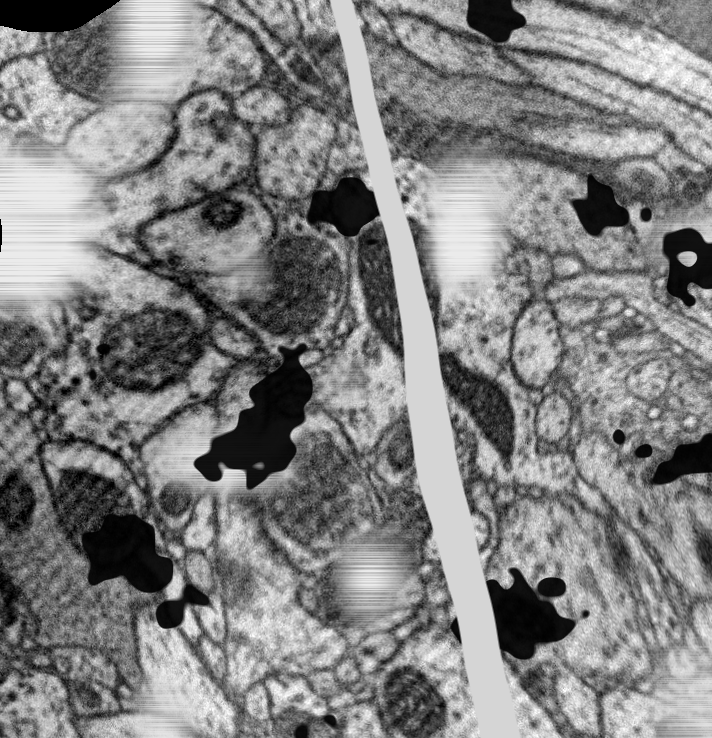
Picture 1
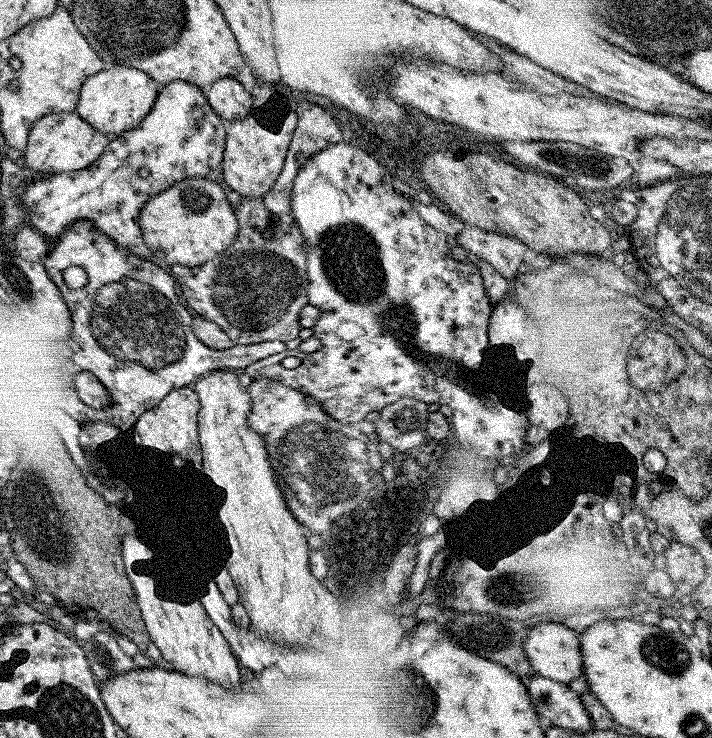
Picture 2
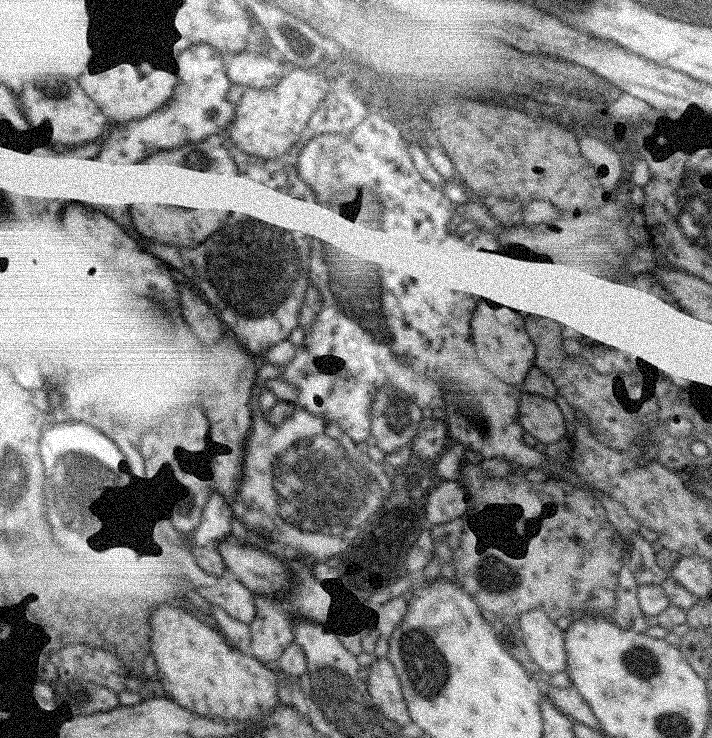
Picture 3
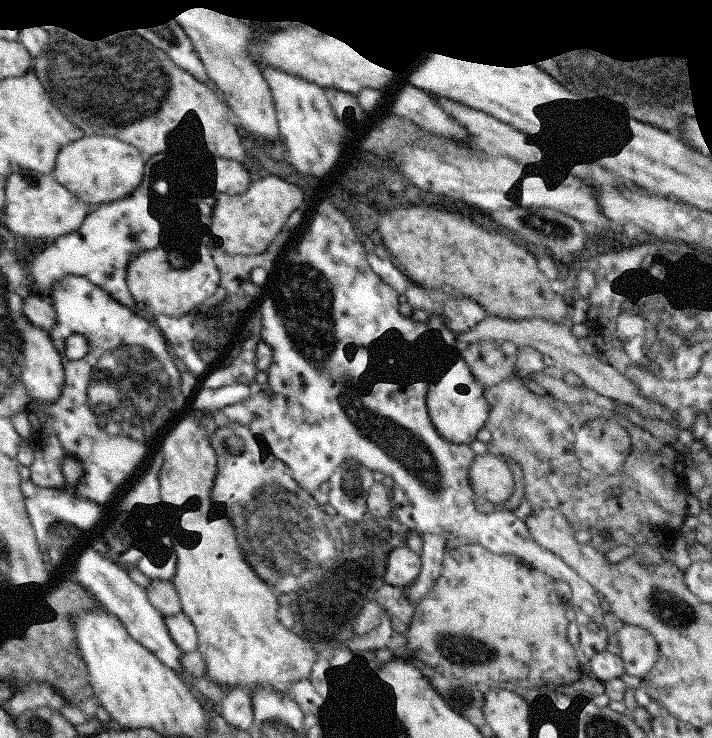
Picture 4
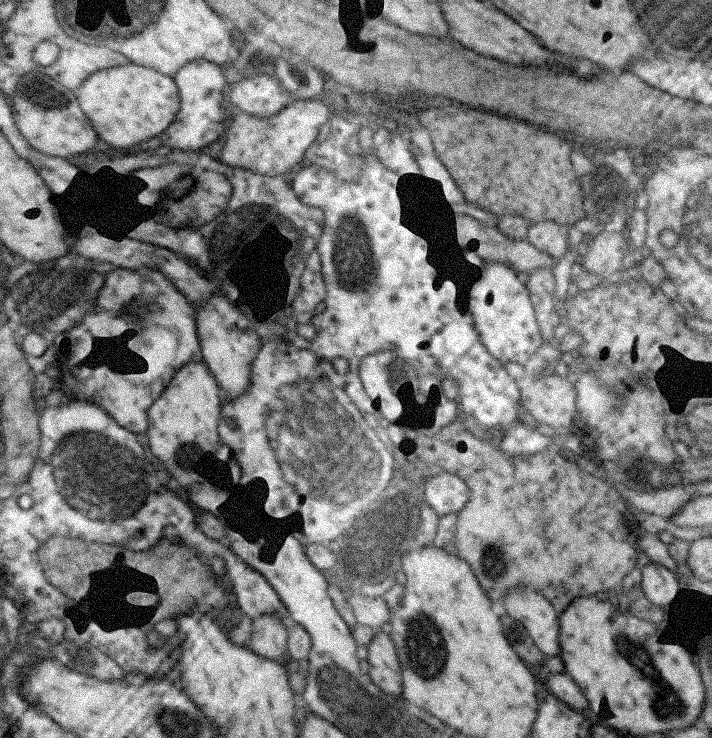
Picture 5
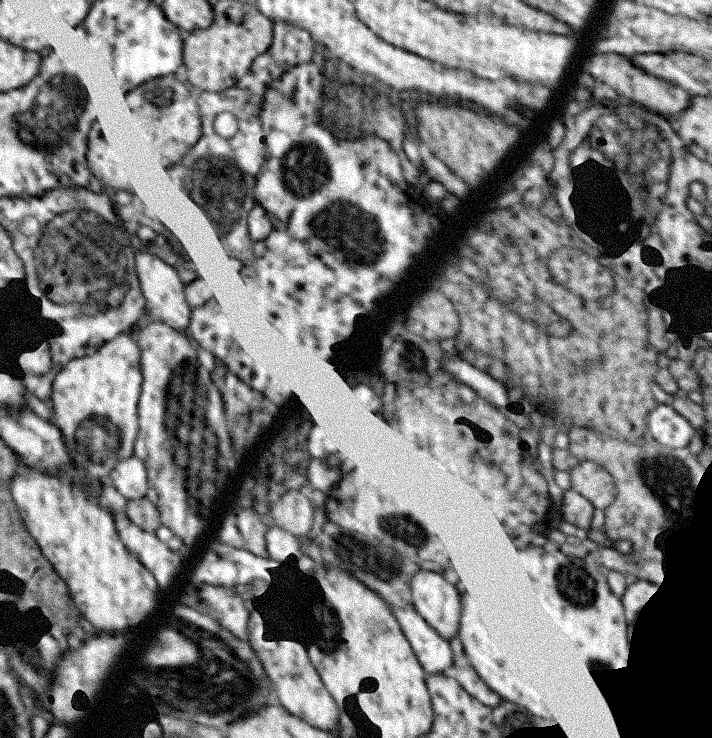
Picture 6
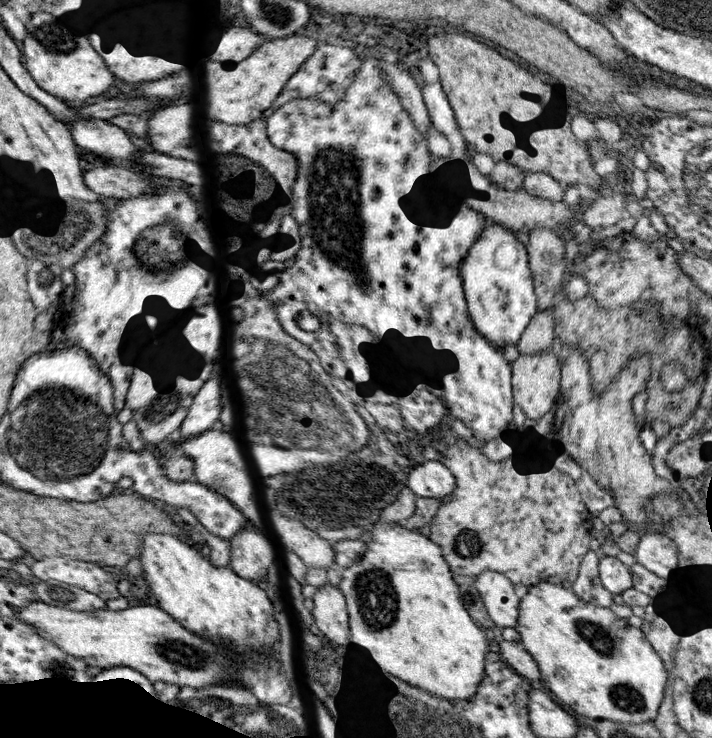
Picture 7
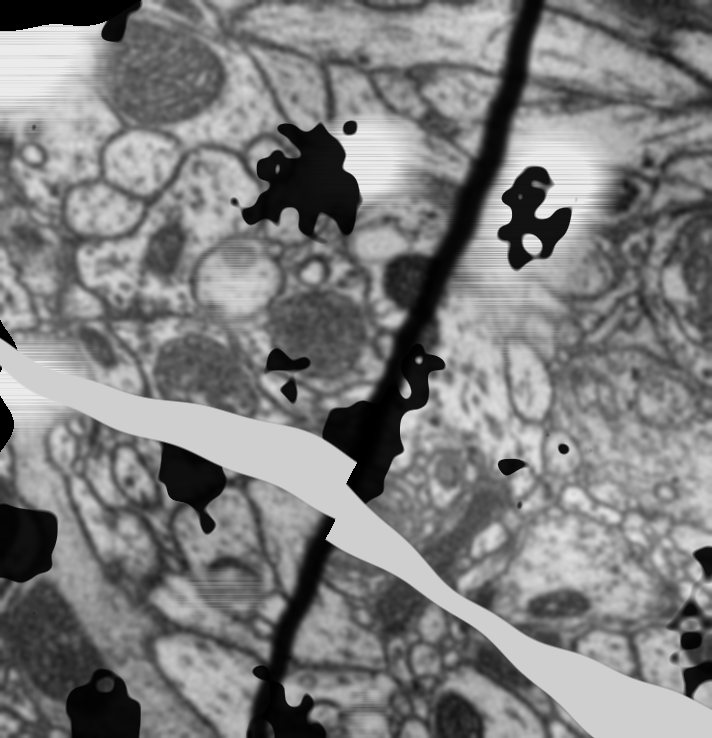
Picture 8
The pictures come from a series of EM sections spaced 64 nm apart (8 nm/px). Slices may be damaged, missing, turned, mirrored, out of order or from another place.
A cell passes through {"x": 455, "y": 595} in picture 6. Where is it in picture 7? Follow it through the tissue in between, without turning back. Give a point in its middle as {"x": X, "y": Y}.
{"x": 497, "y": 589}

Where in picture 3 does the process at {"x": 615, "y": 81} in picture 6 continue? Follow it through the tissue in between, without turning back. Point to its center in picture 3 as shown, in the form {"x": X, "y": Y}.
{"x": 521, "y": 25}

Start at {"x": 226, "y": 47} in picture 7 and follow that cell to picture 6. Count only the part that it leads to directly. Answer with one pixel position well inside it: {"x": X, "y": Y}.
{"x": 186, "y": 6}

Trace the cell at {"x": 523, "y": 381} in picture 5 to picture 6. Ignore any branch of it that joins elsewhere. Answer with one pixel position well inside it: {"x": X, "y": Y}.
{"x": 431, "y": 315}

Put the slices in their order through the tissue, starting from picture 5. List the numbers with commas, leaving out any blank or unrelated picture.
5, 7, 3, 1, 4, 2, 8, 6

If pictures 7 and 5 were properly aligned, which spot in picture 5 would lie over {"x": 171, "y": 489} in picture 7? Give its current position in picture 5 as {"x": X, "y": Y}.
{"x": 207, "y": 548}

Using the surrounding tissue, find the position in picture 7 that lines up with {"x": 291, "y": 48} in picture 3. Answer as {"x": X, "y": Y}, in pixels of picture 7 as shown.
{"x": 263, "y": 17}

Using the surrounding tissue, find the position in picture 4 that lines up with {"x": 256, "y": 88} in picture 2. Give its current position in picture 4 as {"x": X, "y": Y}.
{"x": 252, "y": 168}

